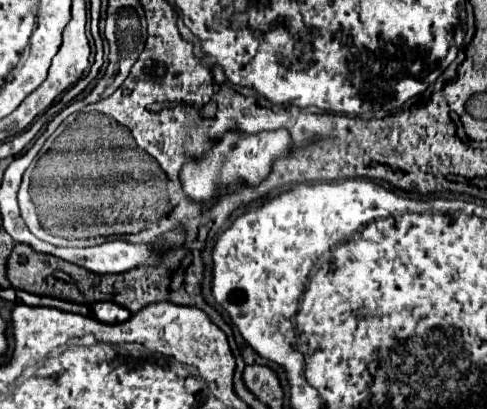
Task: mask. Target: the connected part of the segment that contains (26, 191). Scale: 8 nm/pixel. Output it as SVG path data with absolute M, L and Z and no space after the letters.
M31 165L24 173L17 195L21 217L32 233L33 231L45 231L41 227L41 221L37 219L37 207L35 207L35 203L33 203L30 195L31 173L33 168L33 165Z

